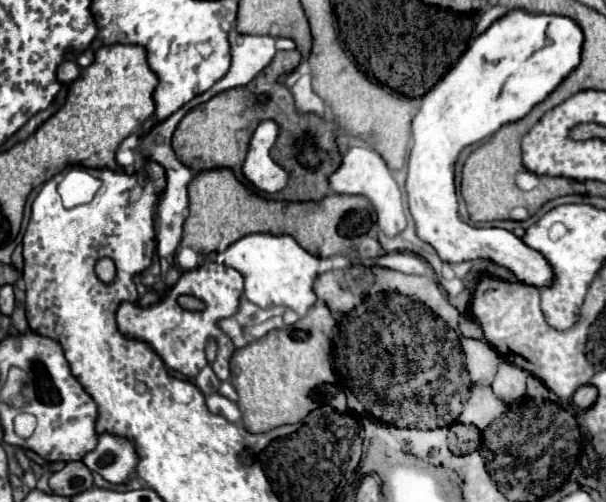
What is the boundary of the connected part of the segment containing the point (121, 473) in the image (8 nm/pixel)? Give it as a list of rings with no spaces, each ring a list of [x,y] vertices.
[[[103,433],[97,447],[83,457],[83,463],[111,483],[127,483],[137,467],[137,453],[127,439]]]

